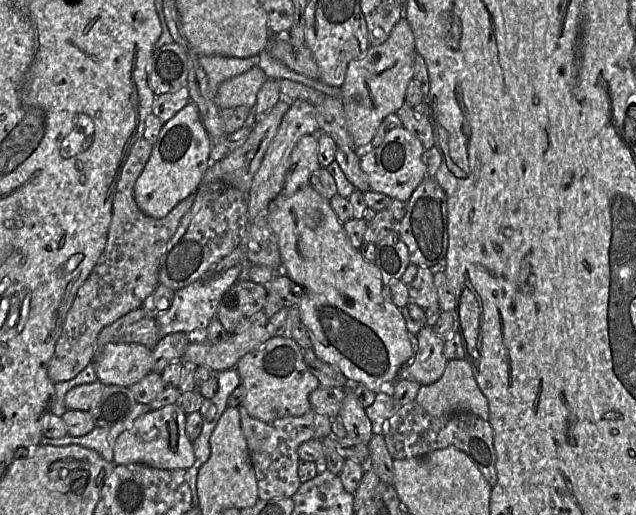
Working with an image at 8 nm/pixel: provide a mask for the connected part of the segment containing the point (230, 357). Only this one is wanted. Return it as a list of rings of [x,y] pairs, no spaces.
[[[264,311],[253,315],[250,323],[241,331],[230,334],[224,342],[213,344],[209,341],[190,342],[181,360],[187,360],[197,366],[204,366],[213,373],[236,368],[237,362],[247,353],[268,341],[271,336],[267,330],[267,317]]]

